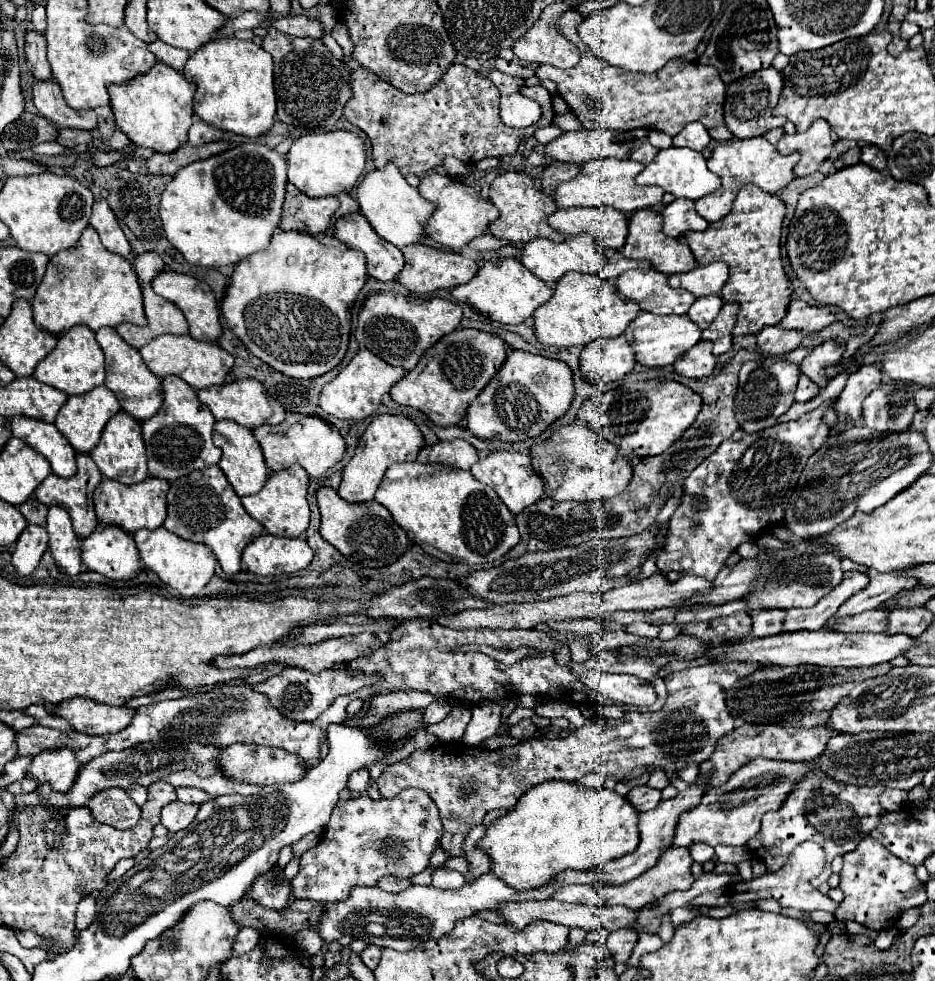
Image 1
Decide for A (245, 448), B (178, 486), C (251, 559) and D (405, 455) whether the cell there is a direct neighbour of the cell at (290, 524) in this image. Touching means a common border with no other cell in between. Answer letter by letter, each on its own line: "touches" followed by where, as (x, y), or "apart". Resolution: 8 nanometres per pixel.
A: touches (260, 488)
B: touches (250, 515)
C: touches (282, 536)
D: apart

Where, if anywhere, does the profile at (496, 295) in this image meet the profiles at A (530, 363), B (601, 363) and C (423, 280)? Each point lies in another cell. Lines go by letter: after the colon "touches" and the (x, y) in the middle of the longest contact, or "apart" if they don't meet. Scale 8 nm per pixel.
A: apart
B: apart
C: touches (469, 279)

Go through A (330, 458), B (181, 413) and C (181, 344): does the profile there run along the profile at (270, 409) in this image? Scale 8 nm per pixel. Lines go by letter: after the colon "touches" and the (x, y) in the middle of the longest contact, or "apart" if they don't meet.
A: touches (270, 424)
B: touches (205, 405)
C: touches (210, 385)

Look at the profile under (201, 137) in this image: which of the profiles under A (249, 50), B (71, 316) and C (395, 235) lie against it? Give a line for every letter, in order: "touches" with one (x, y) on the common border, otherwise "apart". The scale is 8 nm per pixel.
A: touches (211, 124)
B: apart
C: apart

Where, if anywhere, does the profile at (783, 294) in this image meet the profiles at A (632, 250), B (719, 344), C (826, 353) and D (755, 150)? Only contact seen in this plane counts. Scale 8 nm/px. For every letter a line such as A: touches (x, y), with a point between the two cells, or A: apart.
A: touches (690, 249)
B: touches (736, 314)
C: apart
D: touches (736, 196)

